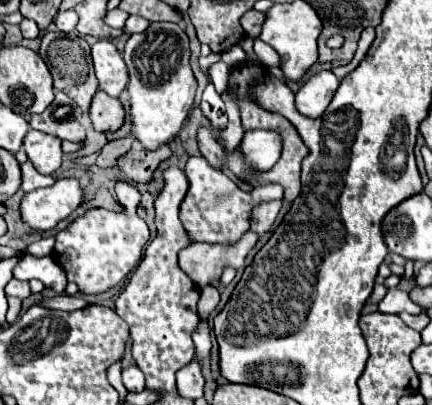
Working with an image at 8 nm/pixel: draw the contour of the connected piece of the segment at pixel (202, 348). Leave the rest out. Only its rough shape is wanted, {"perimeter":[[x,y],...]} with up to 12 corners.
{"perimeter":[[206,320],[192,332],[198,358],[210,356],[210,332]]}

